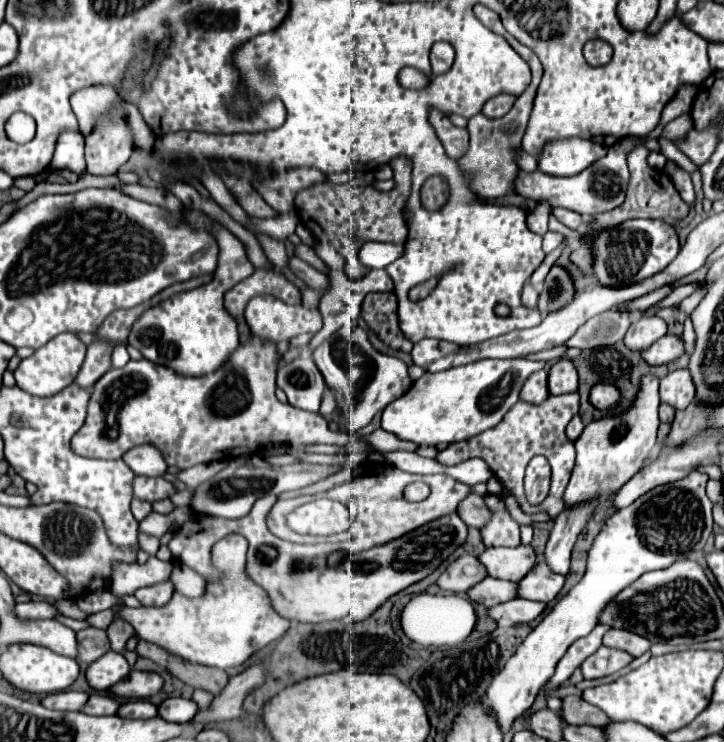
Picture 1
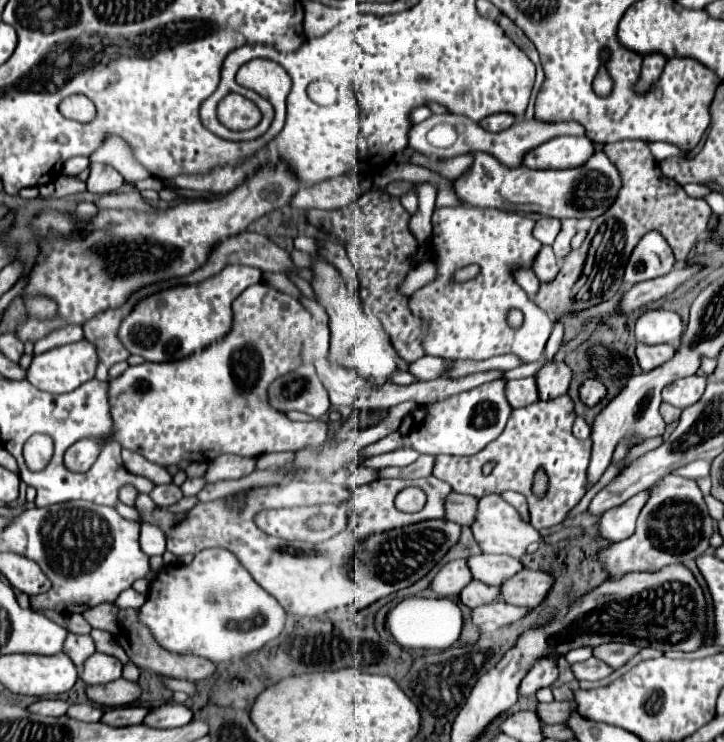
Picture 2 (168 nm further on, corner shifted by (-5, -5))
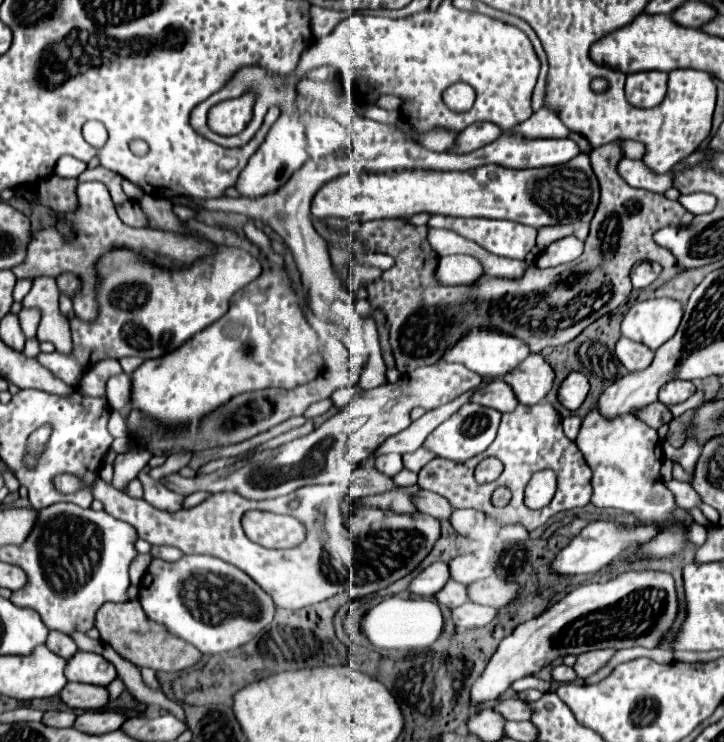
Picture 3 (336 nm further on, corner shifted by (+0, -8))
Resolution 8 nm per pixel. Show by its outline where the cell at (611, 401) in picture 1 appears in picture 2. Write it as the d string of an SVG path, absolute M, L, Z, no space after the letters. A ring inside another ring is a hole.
M589 379L589 381L583 381L581 383L581 389L579 389L579 397L581 401L587 405L587 407L593 407L597 405L603 397L605 397L605 385L601 385L601 381L597 379Z

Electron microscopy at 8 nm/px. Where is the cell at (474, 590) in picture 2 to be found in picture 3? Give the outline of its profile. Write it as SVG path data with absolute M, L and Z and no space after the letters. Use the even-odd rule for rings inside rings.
M450 580L450 582L442 588L442 592L436 594L436 600L438 600L440 604L448 606L448 608L458 608L458 606L462 606L464 602L468 602L468 588L466 588L464 584L460 584L460 582Z

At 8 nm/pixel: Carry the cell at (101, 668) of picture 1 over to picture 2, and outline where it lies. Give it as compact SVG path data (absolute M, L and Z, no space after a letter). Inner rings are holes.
M93 653L93 657L89 657L85 661L83 673L79 675L87 685L103 685L109 681L115 681L121 677L121 661L111 657L111 655L103 655L103 653Z

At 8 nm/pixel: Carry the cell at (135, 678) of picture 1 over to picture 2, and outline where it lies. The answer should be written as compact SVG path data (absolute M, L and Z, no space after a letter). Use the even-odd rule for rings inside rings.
M117 679L111 681L109 685L91 685L85 689L89 701L99 703L103 707L121 707L121 705L131 705L139 695L141 689L137 683Z

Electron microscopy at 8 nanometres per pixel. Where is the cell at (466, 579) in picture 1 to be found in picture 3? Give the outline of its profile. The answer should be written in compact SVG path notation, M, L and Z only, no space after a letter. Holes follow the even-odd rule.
M436 562L422 570L410 584L410 592L416 596L426 596L432 598L436 592L444 588L444 584L450 580L450 568L446 562Z

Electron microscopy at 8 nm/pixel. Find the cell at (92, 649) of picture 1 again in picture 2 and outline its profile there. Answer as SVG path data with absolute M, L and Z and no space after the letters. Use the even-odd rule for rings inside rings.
M69 633L65 639L65 645L63 645L63 653L69 653L69 659L75 663L77 671L81 671L85 659L95 653L95 643L91 641L89 635Z

